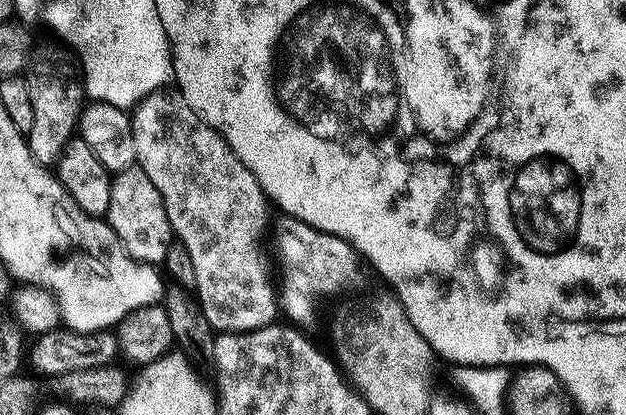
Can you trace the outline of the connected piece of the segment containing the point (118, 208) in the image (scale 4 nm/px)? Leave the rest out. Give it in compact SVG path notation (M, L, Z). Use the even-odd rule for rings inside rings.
M138 166L118 172L112 177L107 219L131 258L144 264L164 265L165 255L175 240L173 227L165 213L165 202L166 199Z

